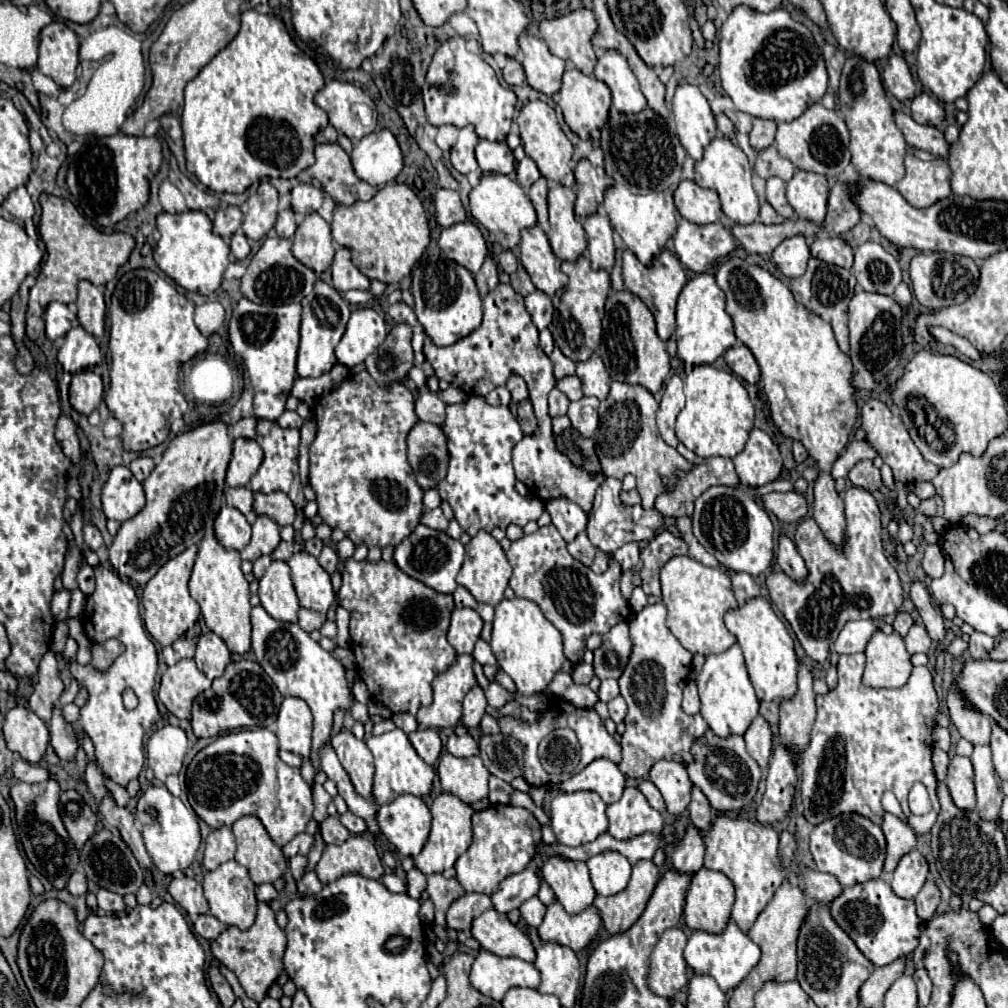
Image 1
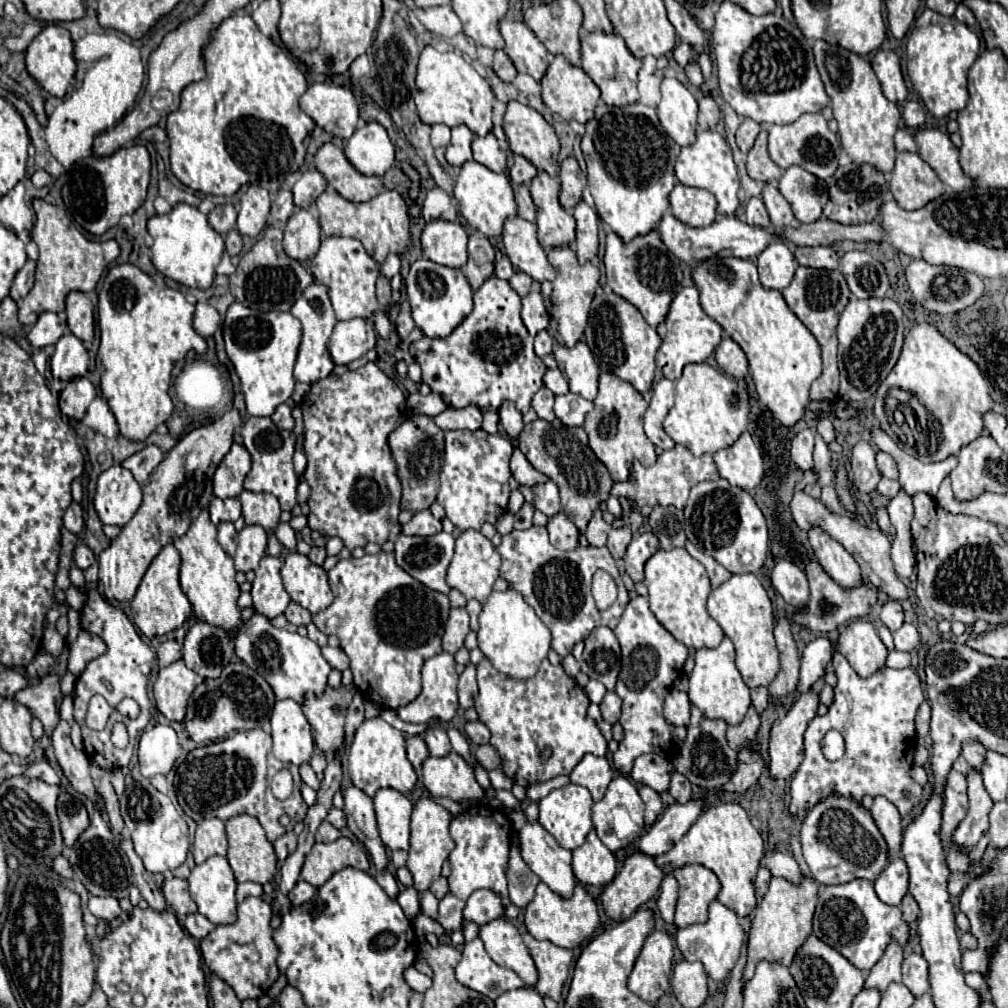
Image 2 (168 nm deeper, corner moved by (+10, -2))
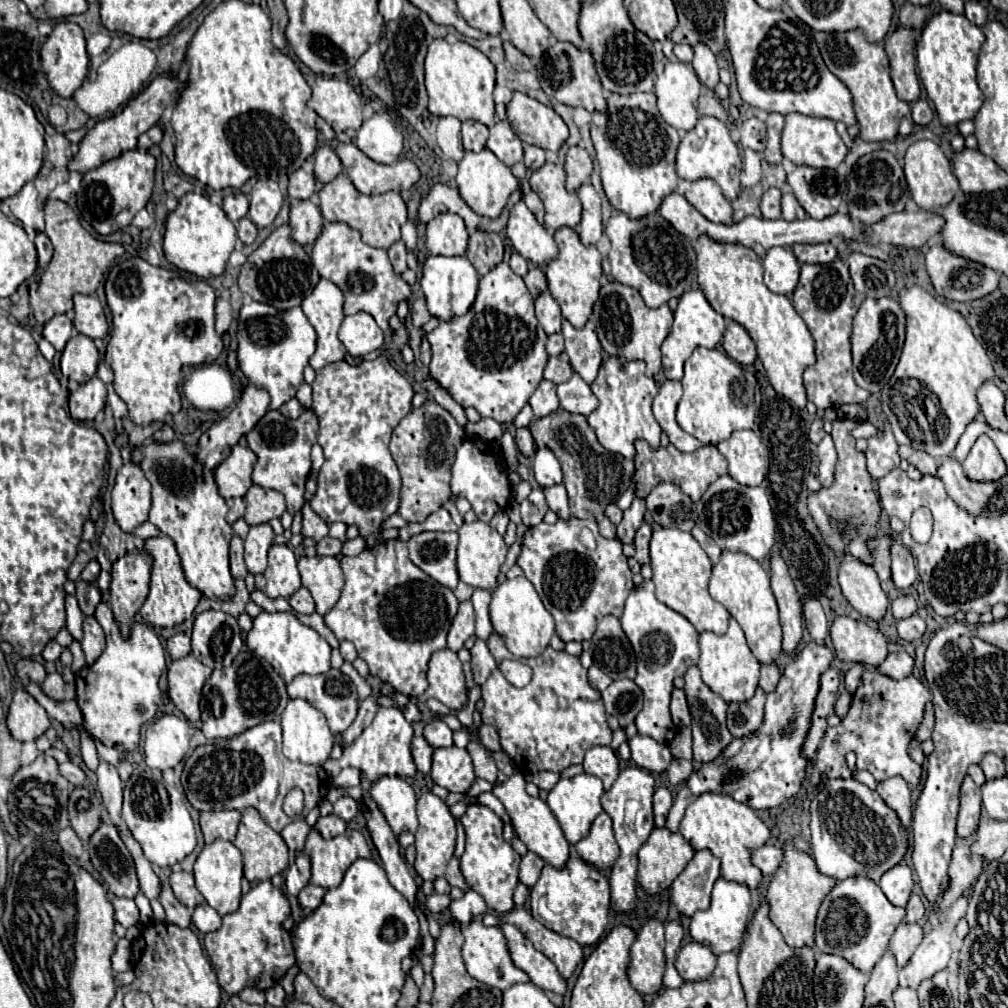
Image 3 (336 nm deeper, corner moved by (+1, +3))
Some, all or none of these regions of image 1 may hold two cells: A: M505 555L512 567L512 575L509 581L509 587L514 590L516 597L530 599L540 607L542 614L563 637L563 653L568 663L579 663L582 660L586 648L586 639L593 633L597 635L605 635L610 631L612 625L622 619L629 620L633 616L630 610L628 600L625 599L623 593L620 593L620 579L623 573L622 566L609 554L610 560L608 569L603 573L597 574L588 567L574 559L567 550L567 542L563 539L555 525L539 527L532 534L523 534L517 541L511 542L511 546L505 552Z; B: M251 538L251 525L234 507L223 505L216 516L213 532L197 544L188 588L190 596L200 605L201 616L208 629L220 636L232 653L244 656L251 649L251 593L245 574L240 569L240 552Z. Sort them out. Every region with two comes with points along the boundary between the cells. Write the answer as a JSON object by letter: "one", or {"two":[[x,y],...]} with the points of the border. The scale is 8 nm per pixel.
{"A":"one","B":{"two":[[212,532],[222,545],[236,549],[239,552]]}}

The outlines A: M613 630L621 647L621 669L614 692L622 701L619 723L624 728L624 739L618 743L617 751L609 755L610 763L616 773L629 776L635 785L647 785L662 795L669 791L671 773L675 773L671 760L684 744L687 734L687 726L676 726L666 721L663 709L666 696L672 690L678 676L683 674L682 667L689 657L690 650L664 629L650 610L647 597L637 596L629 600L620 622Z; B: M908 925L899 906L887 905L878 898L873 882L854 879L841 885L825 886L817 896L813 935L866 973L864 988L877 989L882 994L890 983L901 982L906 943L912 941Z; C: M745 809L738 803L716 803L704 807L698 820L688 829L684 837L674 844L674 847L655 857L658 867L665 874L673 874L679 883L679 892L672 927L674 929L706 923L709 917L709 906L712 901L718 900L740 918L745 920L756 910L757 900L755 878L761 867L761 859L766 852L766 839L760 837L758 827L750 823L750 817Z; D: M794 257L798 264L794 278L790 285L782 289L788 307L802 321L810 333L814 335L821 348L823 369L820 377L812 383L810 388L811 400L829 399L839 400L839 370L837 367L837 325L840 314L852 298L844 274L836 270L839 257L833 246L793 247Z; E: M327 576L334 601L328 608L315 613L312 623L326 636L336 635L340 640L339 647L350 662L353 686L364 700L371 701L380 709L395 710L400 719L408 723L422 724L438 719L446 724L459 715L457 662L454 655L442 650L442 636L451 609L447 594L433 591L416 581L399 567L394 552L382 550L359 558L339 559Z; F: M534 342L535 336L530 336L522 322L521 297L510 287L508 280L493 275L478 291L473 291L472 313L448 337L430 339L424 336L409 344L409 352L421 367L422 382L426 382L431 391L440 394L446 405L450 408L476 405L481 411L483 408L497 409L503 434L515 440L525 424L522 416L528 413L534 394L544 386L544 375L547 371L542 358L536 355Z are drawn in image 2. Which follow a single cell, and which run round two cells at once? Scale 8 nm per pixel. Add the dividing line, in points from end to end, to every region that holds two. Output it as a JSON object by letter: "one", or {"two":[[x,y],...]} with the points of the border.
{"A":{"two":[[670,760],[655,752],[641,754],[633,762],[629,775]]},"B":{"two":[[904,949],[896,941],[891,941],[886,946],[881,957],[867,973]]},"C":{"two":[[672,873],[680,866],[686,864],[702,864],[719,881],[720,887],[717,899]]},"D":{"two":[[798,265],[817,267],[835,270]]},"E":{"two":[[442,652],[431,656],[421,666],[421,689],[419,693],[410,702],[394,709]]},"F":{"two":[[498,410],[499,405],[505,399],[508,399],[523,413]]}}

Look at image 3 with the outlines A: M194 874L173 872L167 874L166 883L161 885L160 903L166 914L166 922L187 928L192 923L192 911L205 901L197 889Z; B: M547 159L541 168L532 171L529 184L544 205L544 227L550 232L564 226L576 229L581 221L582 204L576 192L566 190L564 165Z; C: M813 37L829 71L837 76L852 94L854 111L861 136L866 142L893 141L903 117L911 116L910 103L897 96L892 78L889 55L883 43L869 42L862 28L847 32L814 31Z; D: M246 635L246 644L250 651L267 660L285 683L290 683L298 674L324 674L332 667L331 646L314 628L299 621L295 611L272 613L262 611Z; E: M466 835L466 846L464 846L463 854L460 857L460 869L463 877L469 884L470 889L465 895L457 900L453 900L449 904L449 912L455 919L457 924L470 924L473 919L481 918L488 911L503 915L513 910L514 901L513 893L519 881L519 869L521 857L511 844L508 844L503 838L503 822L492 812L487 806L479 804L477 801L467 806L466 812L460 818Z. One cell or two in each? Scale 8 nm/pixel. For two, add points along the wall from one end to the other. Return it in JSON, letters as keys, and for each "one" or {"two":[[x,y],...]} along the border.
{"A":{"two":[[165,883],[170,886],[172,893],[191,911]]},"B":"one","C":"one","D":"one","E":{"two":[[469,889],[473,889],[482,897],[489,910]]}}

